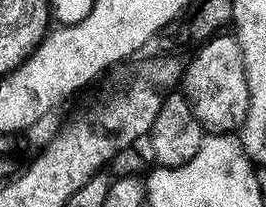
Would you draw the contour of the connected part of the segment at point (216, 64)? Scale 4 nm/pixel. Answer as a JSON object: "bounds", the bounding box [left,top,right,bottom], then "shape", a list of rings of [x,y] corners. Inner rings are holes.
{"bounds":[181,35,249,131],"shape":[[[216,35],[194,50],[195,58],[186,62],[181,89],[208,130],[235,131],[249,115],[249,83],[239,42],[231,35]]]}

